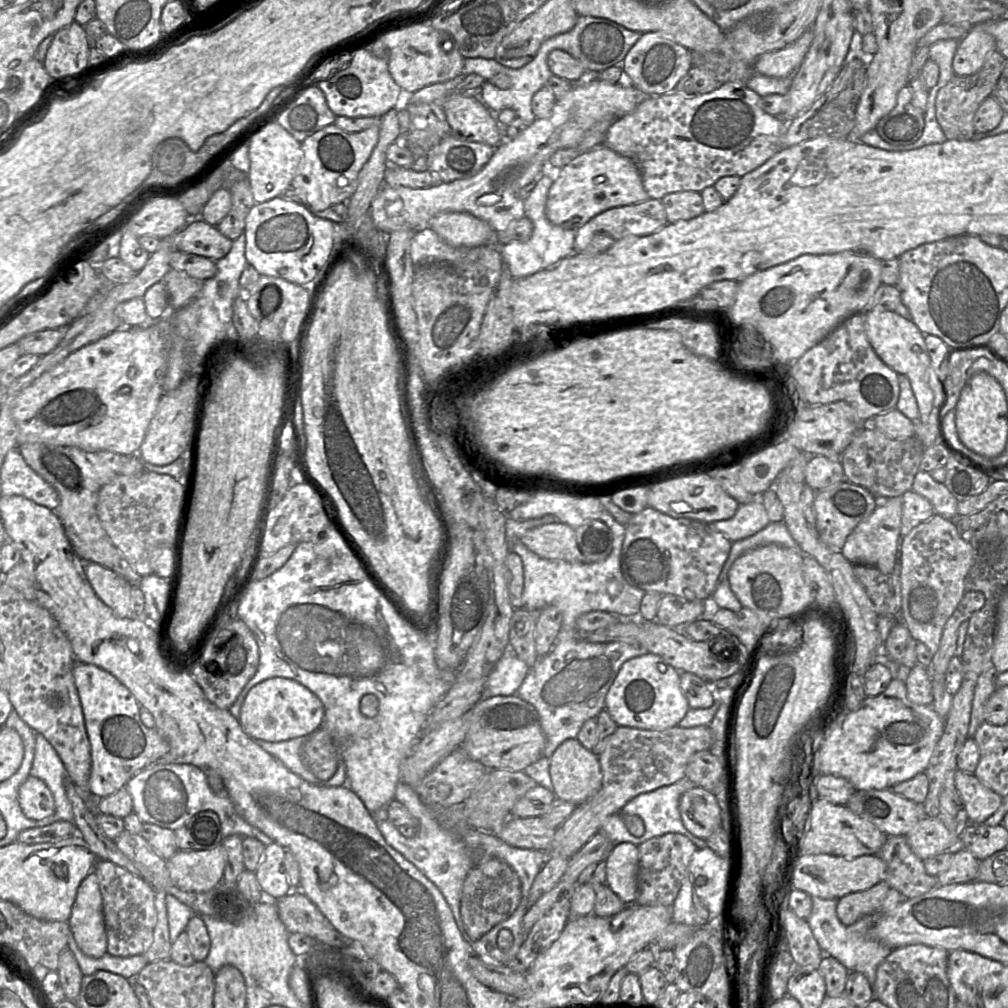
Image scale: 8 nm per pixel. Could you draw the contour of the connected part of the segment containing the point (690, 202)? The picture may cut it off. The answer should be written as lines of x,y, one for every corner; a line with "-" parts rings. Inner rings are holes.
682,191
667,194
661,200
668,223
689,220
705,212
700,192

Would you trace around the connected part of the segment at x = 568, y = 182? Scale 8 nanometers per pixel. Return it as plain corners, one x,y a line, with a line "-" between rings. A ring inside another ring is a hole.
605,145
580,153
561,168
547,197
548,220
566,229
579,229
596,215
619,206
641,203
649,199
634,162

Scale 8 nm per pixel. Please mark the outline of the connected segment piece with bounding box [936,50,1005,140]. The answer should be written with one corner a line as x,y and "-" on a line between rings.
992,51
983,66
970,76
954,76
936,96
936,118
948,140
971,140
975,134
974,115
981,103
991,96
1003,70
1005,57

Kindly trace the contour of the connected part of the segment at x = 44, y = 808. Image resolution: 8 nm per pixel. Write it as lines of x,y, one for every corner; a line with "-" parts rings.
31,775
19,788
18,801
24,815
32,820
42,820
55,812
52,792
41,779

